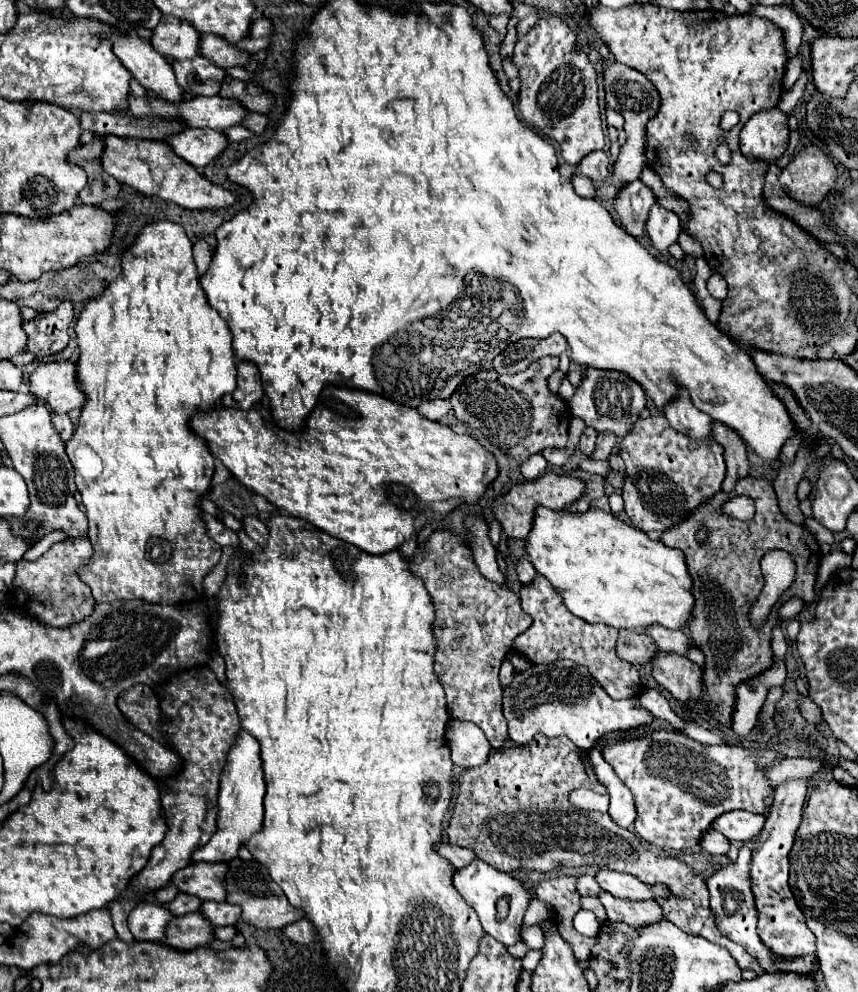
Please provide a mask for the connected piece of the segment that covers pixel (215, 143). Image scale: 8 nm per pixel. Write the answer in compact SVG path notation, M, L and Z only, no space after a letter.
M187 128L165 140L183 160L195 168L205 168L227 150L227 136L213 128Z

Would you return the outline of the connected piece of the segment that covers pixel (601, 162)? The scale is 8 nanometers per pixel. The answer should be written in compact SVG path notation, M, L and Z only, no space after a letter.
M597 150L597 152L587 154L585 160L579 162L579 166L575 168L575 174L587 176L593 182L601 182L609 174L609 168L607 166L609 166L609 156L603 150Z

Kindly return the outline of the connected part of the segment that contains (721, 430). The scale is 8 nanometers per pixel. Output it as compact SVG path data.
M715 422L713 438L725 450L723 456L725 456L725 462L727 462L727 476L723 480L723 492L731 492L739 478L749 476L751 466L749 466L747 450L745 450L745 444L739 438L739 434L735 430L719 424L719 422Z

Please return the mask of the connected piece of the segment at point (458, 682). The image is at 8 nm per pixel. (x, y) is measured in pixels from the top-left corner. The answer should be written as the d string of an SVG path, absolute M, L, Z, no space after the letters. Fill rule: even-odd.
M433 532L421 554L411 562L411 572L423 580L435 606L437 652L433 670L445 690L449 716L477 724L491 744L505 744L507 722L497 676L501 662L513 648L513 640L533 624L533 618L521 608L519 596L481 576L471 550L451 532Z

